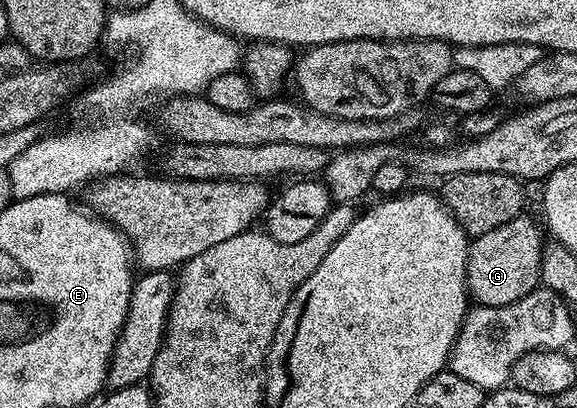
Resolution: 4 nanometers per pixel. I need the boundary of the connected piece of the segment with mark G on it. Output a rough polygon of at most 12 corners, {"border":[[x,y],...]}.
{"border":[[520,214],[474,237],[467,291],[509,306],[540,287],[545,232]]}

